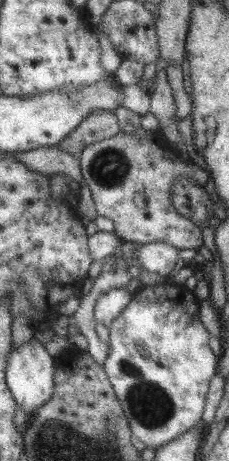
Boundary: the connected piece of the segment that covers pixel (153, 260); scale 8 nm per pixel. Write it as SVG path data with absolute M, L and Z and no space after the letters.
M149 242L136 250L136 256L140 266L168 278L172 267L180 258L178 252L179 248L167 242Z

